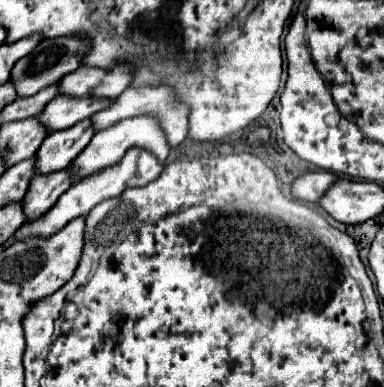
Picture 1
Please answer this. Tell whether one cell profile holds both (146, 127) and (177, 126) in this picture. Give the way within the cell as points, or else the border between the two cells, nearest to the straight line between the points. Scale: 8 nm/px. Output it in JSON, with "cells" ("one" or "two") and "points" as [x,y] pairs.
{"cells":"two","points":[[96,133],[110,128],[113,124],[118,124],[121,120],[137,116],[150,116],[159,121],[170,149]]}

